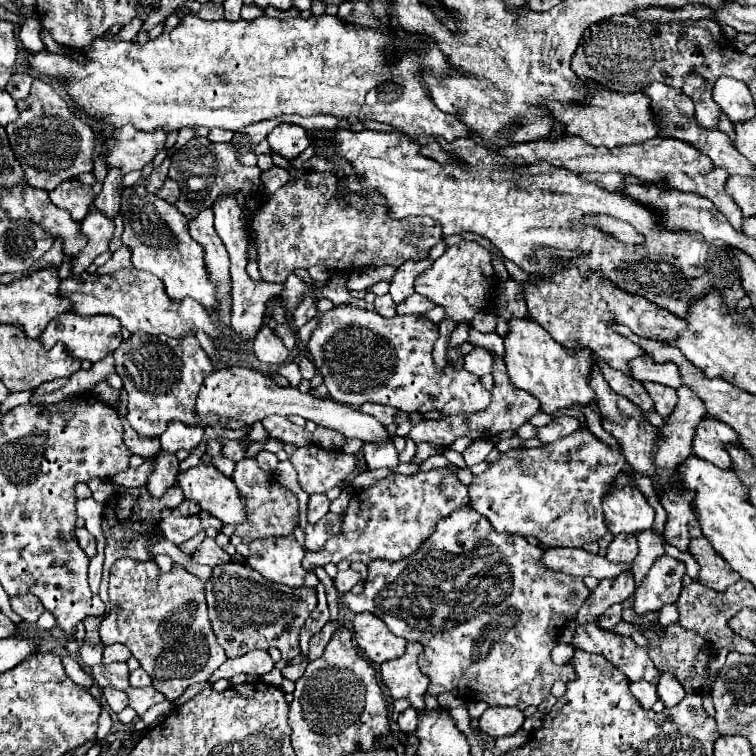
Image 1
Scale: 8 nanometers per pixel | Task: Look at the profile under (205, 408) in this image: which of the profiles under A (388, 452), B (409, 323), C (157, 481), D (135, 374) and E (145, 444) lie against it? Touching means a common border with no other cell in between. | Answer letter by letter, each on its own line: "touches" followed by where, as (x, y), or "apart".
A: touches (376, 442)
B: touches (343, 403)
C: apart
D: touches (198, 392)
E: apart

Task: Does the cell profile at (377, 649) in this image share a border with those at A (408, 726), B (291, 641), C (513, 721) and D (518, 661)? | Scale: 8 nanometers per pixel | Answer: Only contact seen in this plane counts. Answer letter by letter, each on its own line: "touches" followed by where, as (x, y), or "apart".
A: apart
B: apart
C: apart
D: touches (384, 623)

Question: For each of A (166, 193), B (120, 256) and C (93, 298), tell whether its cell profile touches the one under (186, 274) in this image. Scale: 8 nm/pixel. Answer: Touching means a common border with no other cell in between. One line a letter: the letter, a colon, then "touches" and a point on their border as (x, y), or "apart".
A: touches (164, 199)
B: touches (130, 254)
C: touches (168, 294)

